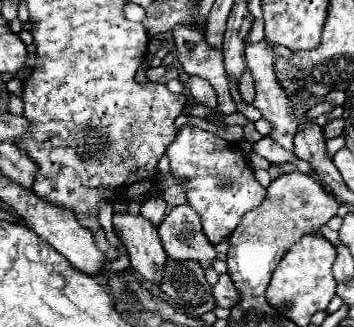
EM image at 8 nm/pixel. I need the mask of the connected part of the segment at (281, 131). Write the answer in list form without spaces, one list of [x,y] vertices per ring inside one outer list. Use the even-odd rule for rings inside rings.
[[[261,41],[257,45],[249,45],[245,49],[245,57],[247,57],[247,67],[251,69],[251,75],[255,79],[255,99],[253,99],[253,107],[257,107],[263,113],[263,119],[271,123],[271,133],[269,137],[279,143],[283,149],[293,151],[293,135],[297,131],[297,123],[291,117],[291,107],[287,105],[287,93],[285,89],[279,85],[277,77],[275,77],[275,69],[273,69],[273,53],[267,47],[267,41]]]

